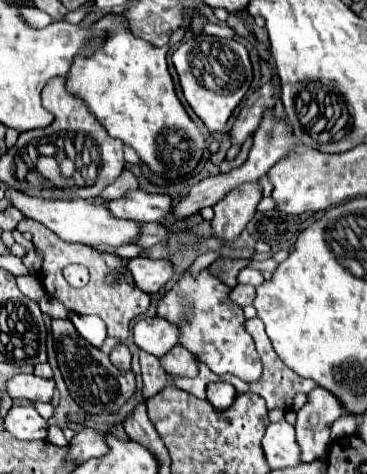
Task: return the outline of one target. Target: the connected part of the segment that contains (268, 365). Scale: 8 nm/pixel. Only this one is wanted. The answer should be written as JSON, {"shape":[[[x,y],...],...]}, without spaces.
{"shape":[[[259,318],[245,322],[247,332],[253,336],[257,352],[263,360],[263,374],[257,382],[249,382],[247,390],[265,398],[267,408],[289,410],[293,404],[293,396],[297,392],[311,392],[317,384],[313,380],[305,380],[293,370],[289,370],[273,352],[273,346],[265,334],[265,326]]]}

